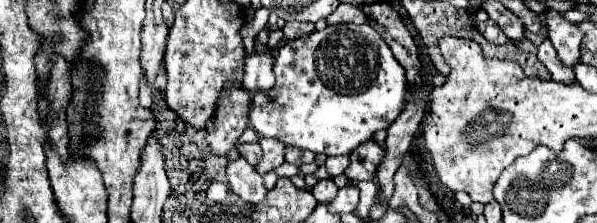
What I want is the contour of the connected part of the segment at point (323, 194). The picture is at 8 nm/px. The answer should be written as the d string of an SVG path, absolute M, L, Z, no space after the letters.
M322 179L312 187L312 195L316 197L318 203L330 203L336 197L338 187L334 185L332 179Z

